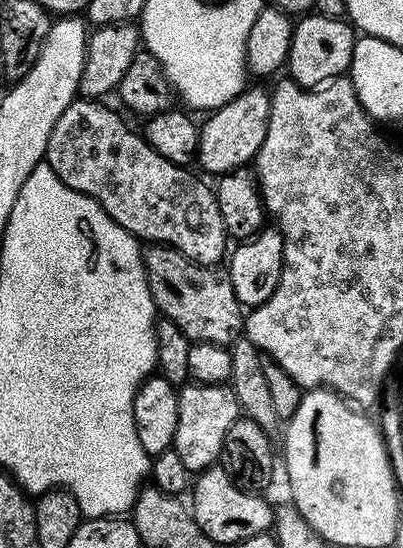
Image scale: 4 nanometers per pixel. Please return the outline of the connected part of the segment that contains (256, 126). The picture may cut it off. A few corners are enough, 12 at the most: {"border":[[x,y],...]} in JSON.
{"border":[[248,87],[199,129],[198,167],[224,176],[254,161],[271,97]]}

